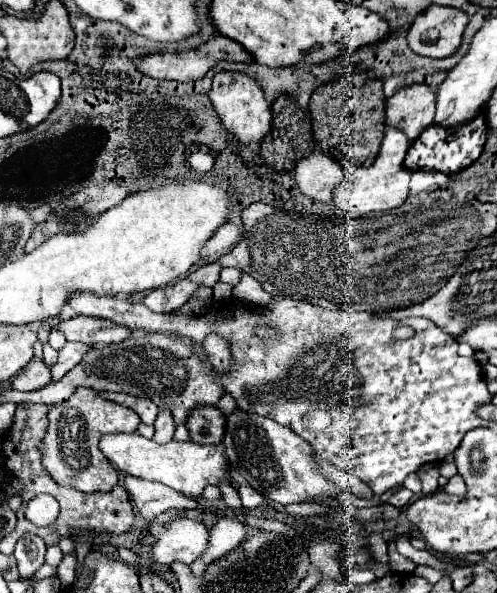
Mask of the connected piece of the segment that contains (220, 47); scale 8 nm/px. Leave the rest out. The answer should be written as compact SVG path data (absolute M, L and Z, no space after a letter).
M214 36L210 42L202 44L198 50L190 50L190 52L180 52L180 54L150 54L150 56L144 56L142 60L138 60L138 70L142 70L144 74L152 76L152 78L160 78L160 80L176 80L176 82L196 82L196 80L202 80L206 76L206 72L210 68L214 68L218 62L222 60L228 60L228 62L248 62L252 64L254 62L254 56L250 52L244 52L244 48L230 40L230 38L224 38L224 36Z

